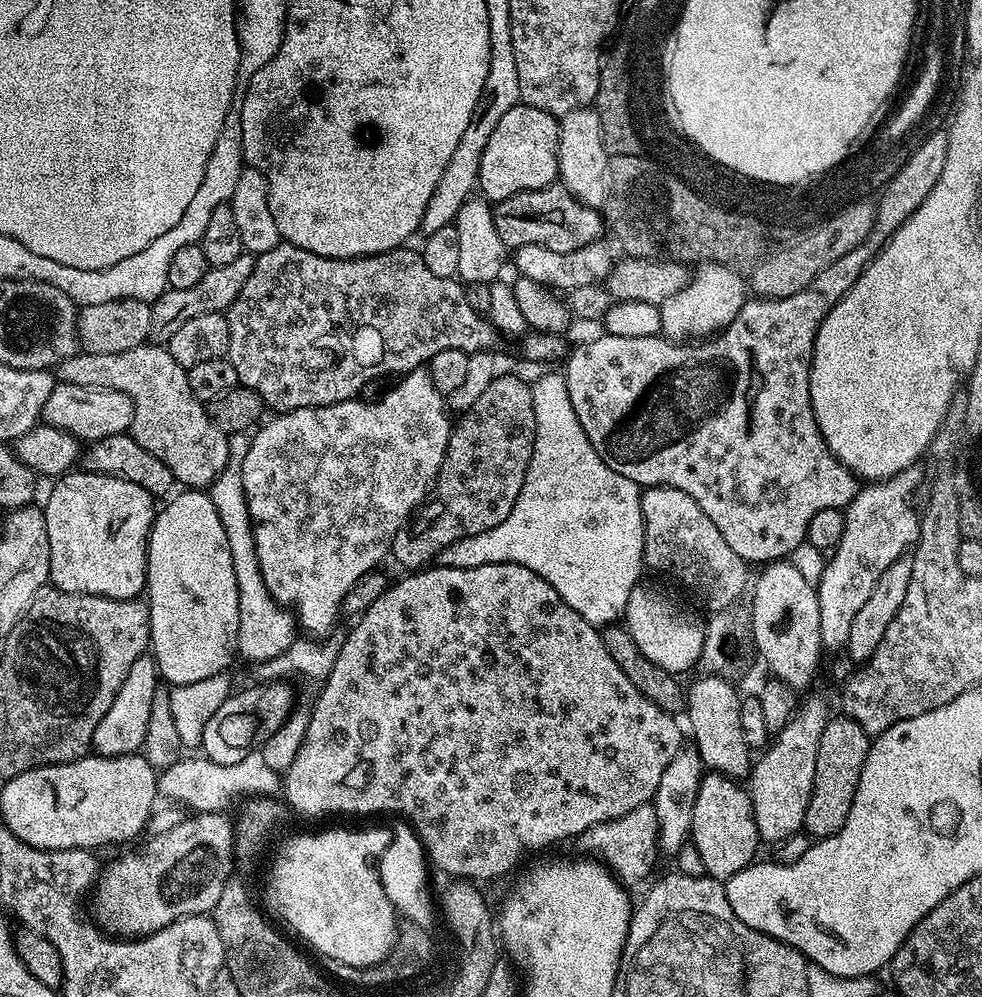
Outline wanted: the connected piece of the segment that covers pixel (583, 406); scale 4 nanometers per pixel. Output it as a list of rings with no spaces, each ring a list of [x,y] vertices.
[[[932,130],[928,134],[929,136],[920,145],[915,145],[911,149],[911,155],[895,175],[896,182],[883,195],[877,206],[876,221],[867,240],[854,250],[850,250],[850,254],[842,254],[842,258],[838,258],[838,262],[826,266],[826,270],[822,270],[822,274],[818,274],[818,278],[814,278],[814,282],[810,282],[810,286],[806,286],[806,290],[798,290],[798,294],[794,294],[790,298],[778,298],[777,300],[745,299],[734,320],[729,322],[719,335],[707,342],[669,342],[662,335],[647,336],[646,338],[622,338],[621,336],[600,334],[597,340],[588,340],[585,344],[578,345],[573,352],[571,349],[567,353],[568,365],[562,369],[562,375],[566,382],[566,390],[570,390],[570,406],[574,406],[574,414],[578,414],[578,422],[582,422],[582,430],[586,430],[586,438],[590,438],[598,458],[602,458],[602,462],[606,462],[606,466],[610,466],[610,470],[618,470],[618,474],[622,474],[622,478],[630,478],[635,484],[677,488],[682,490],[682,494],[690,494],[690,498],[694,498],[694,502],[698,502],[698,506],[702,506],[706,518],[710,518],[710,522],[714,522],[714,526],[718,526],[718,530],[722,534],[722,538],[726,538],[730,550],[734,550],[734,554],[738,554],[738,558],[742,558],[749,565],[763,566],[772,563],[773,560],[791,557],[791,552],[800,543],[802,545],[805,543],[810,518],[814,518],[814,514],[831,508],[843,510],[856,497],[858,478],[826,446],[826,442],[818,430],[818,422],[814,418],[814,410],[810,402],[812,351],[818,334],[818,326],[822,326],[826,314],[830,314],[832,307],[847,294],[850,286],[854,286],[857,278],[864,273],[864,268],[868,265],[869,260],[883,248],[884,242],[905,224],[910,218],[910,214],[914,214],[914,210],[918,210],[918,206],[922,206],[926,194],[930,194],[930,190],[934,190],[934,186],[942,174],[942,166],[946,166],[948,134],[944,130]]]

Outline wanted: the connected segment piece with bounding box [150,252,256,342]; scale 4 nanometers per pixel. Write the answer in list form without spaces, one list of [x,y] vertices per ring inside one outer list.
[[[243,252],[226,266],[209,268],[206,278],[202,278],[202,282],[196,283],[195,286],[190,286],[187,290],[169,288],[158,299],[151,301],[151,339],[156,342],[167,342],[170,334],[178,331],[178,326],[183,326],[188,319],[196,317],[197,314],[227,313],[234,298],[238,298],[242,286],[246,286],[246,278],[250,278],[250,270],[254,270],[255,261],[256,256],[253,253]]]

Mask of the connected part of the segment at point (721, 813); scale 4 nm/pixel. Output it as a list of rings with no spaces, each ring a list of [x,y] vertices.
[[[709,771],[701,775],[698,786],[698,798],[694,798],[694,814],[692,815],[692,830],[690,843],[702,857],[705,873],[713,880],[725,881],[738,874],[738,870],[748,867],[757,859],[756,847],[761,847],[760,831],[754,822],[754,806],[747,787],[739,779],[723,776],[720,772]]]

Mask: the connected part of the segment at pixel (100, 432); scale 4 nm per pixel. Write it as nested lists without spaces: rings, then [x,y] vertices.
[[[63,382],[46,398],[43,423],[54,426],[58,430],[66,430],[70,435],[82,442],[91,442],[110,438],[114,434],[125,434],[131,429],[134,418],[134,406],[122,390],[103,388],[102,386],[74,386]]]

